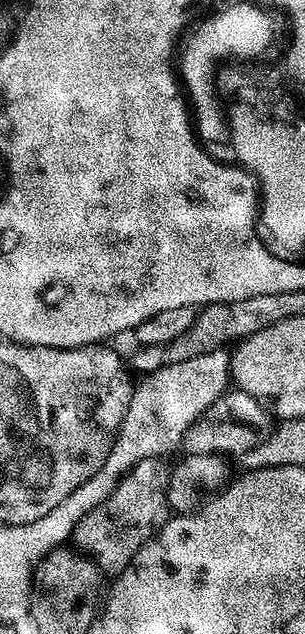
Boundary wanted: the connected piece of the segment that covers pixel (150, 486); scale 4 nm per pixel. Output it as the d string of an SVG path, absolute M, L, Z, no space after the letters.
M146 457L100 503L100 507L92 507L80 523L76 523L72 545L83 557L94 562L98 572L113 579L132 563L136 551L166 524L172 510L168 503L168 479L170 469L162 466L163 462L155 457Z

